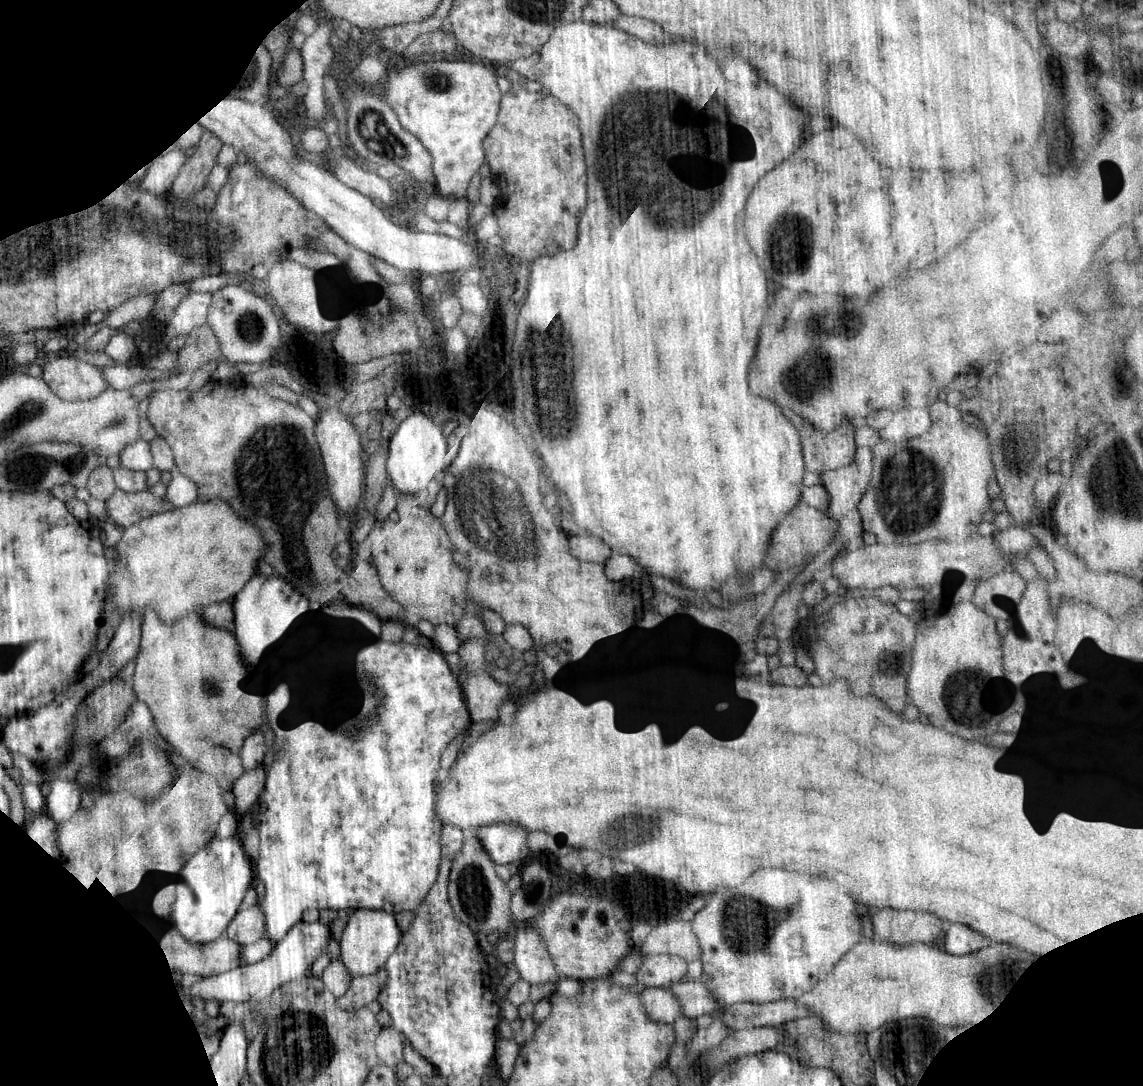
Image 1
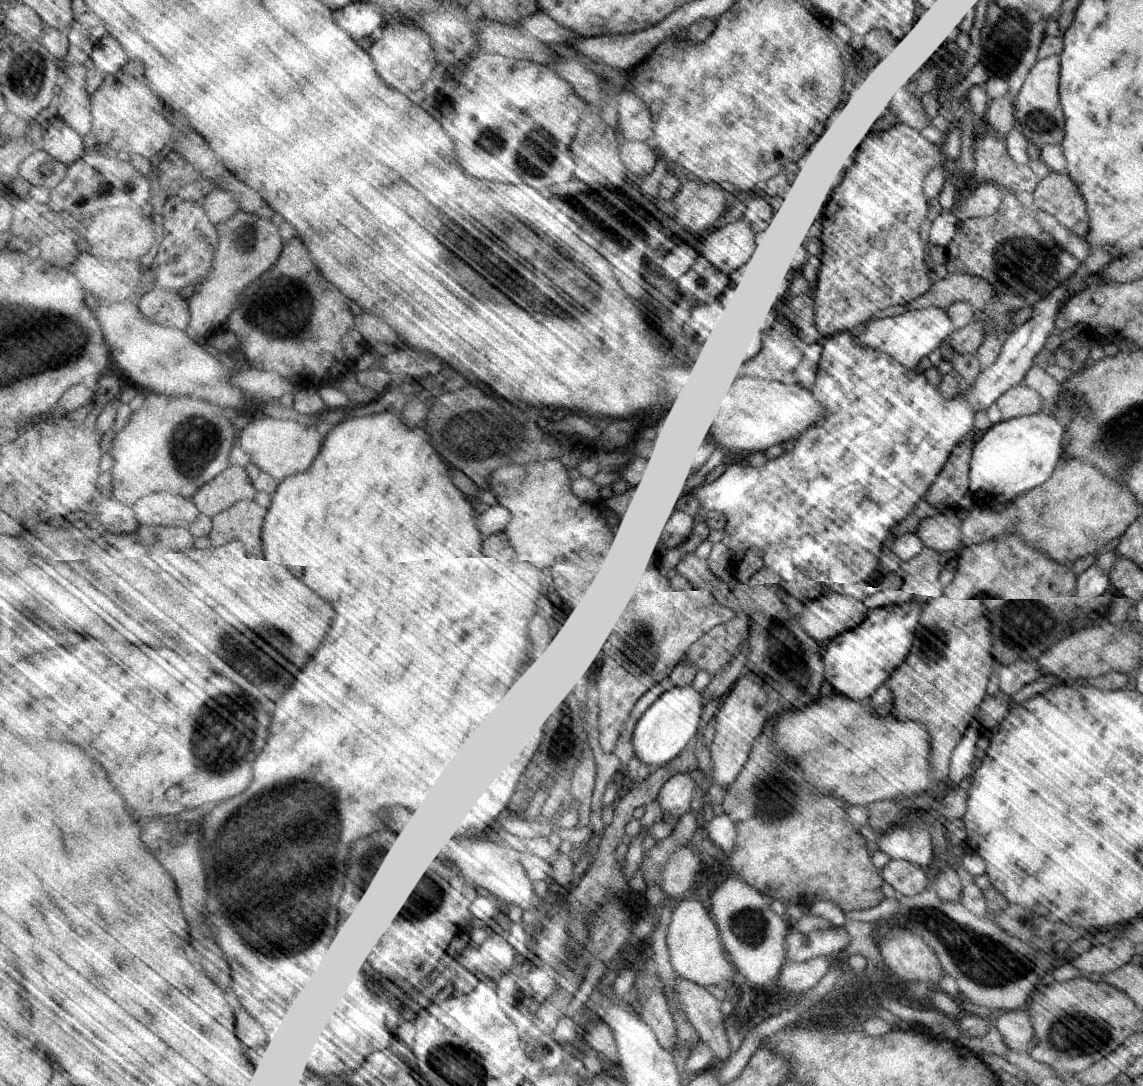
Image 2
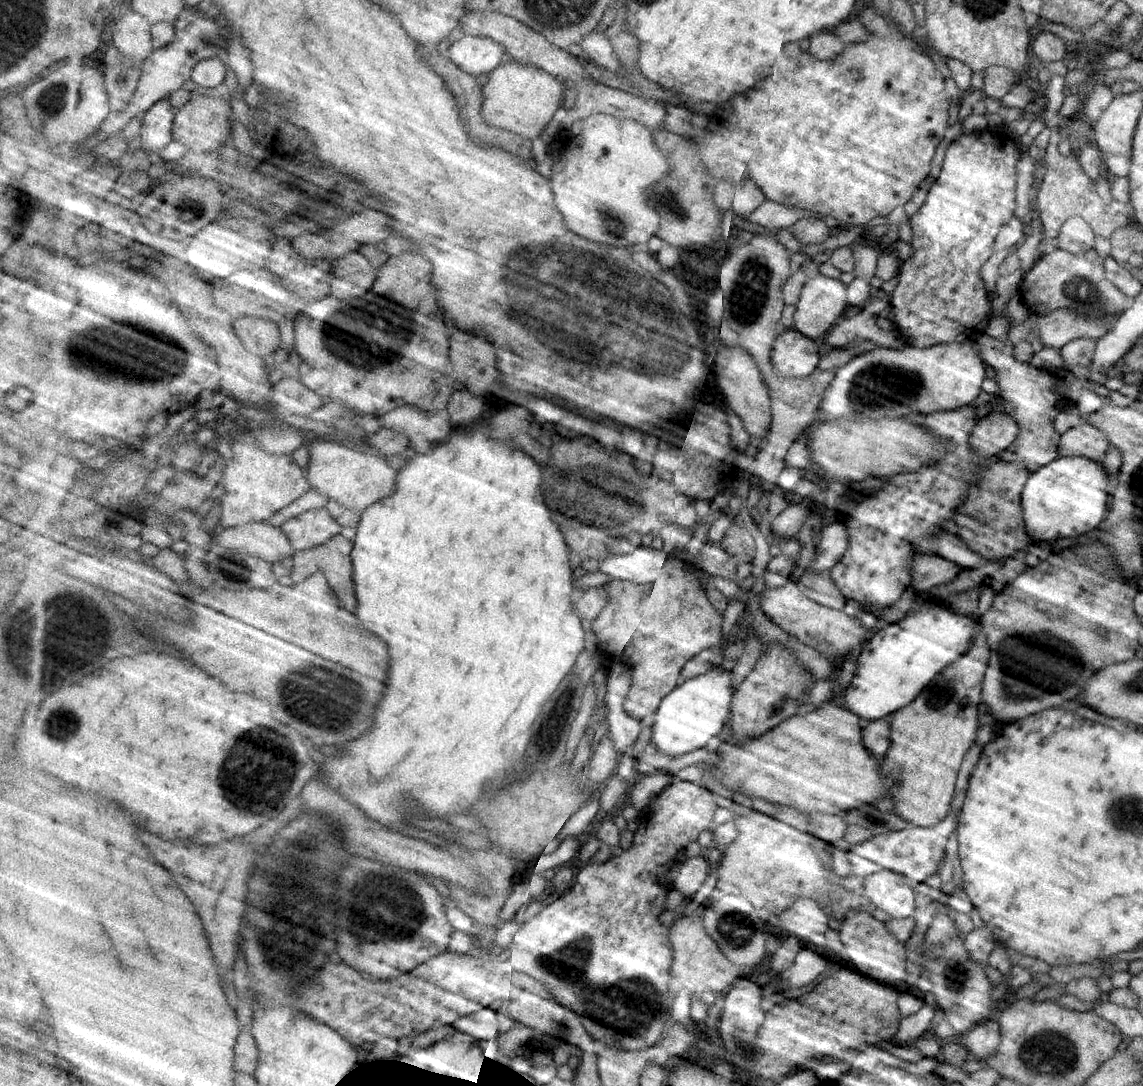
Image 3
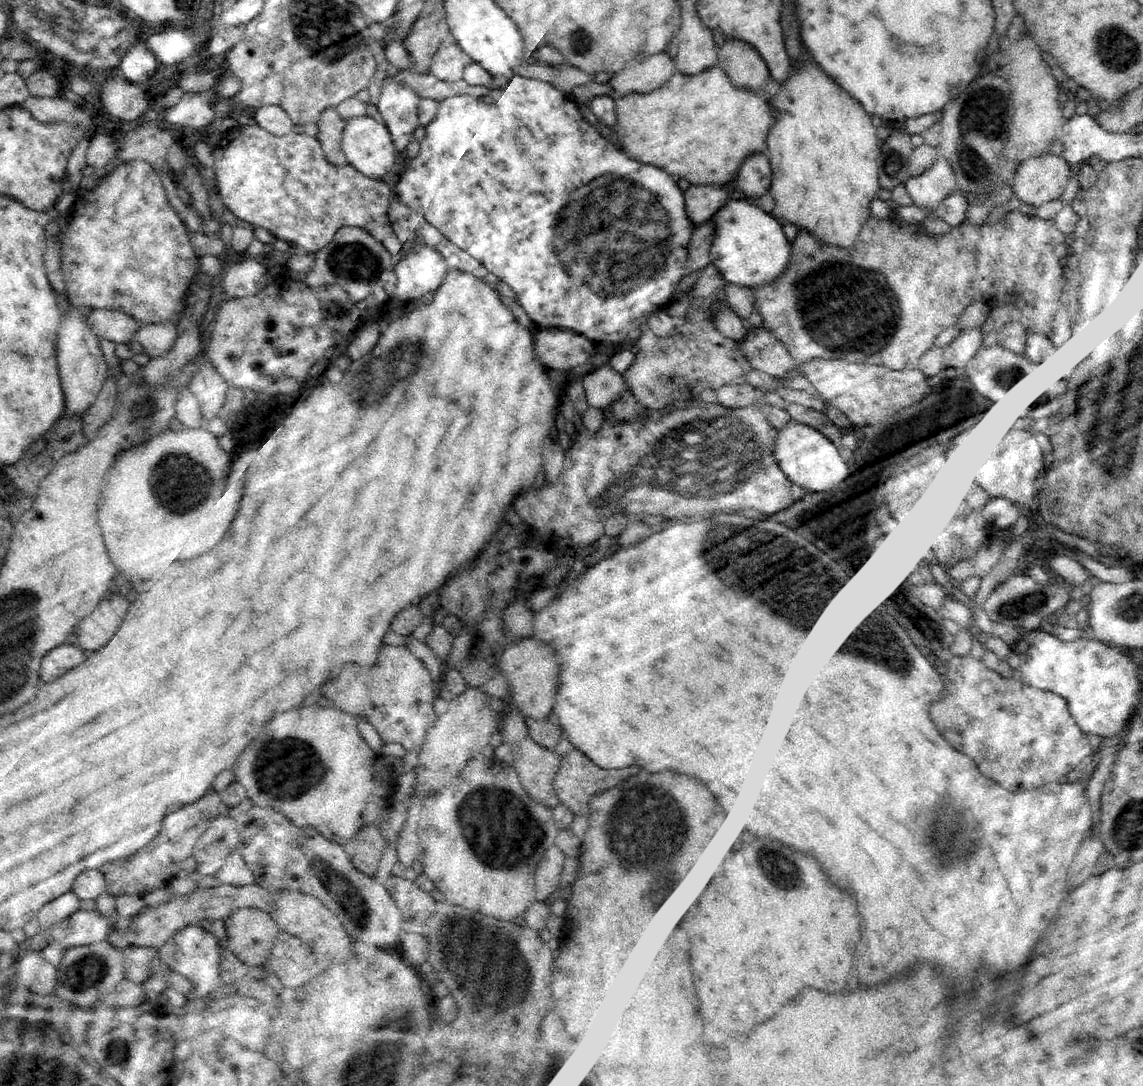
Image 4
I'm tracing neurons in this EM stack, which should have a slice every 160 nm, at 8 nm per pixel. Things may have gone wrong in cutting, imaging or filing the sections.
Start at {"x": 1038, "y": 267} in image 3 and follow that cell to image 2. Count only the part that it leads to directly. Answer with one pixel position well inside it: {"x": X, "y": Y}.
{"x": 1010, "y": 248}

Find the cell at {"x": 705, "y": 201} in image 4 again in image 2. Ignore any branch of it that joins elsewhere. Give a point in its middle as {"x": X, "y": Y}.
{"x": 832, "y": 614}

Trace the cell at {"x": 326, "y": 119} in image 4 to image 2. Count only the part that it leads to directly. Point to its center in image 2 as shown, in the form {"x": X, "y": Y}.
{"x": 977, "y": 291}

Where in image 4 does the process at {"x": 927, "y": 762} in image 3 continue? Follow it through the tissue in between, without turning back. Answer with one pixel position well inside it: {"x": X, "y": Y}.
{"x": 698, "y": 125}

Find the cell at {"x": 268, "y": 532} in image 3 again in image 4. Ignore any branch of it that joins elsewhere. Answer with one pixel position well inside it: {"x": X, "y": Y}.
{"x": 548, "y": 876}

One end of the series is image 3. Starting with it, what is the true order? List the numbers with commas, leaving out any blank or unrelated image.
3, 2, 1, 4

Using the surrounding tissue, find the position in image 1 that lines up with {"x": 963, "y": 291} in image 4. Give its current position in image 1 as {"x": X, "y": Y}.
{"x": 196, "y": 393}

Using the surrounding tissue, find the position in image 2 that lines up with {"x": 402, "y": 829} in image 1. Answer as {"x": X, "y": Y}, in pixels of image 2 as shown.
{"x": 827, "y": 412}

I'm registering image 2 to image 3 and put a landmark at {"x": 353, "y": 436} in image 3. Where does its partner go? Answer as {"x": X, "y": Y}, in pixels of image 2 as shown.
{"x": 268, "y": 400}

